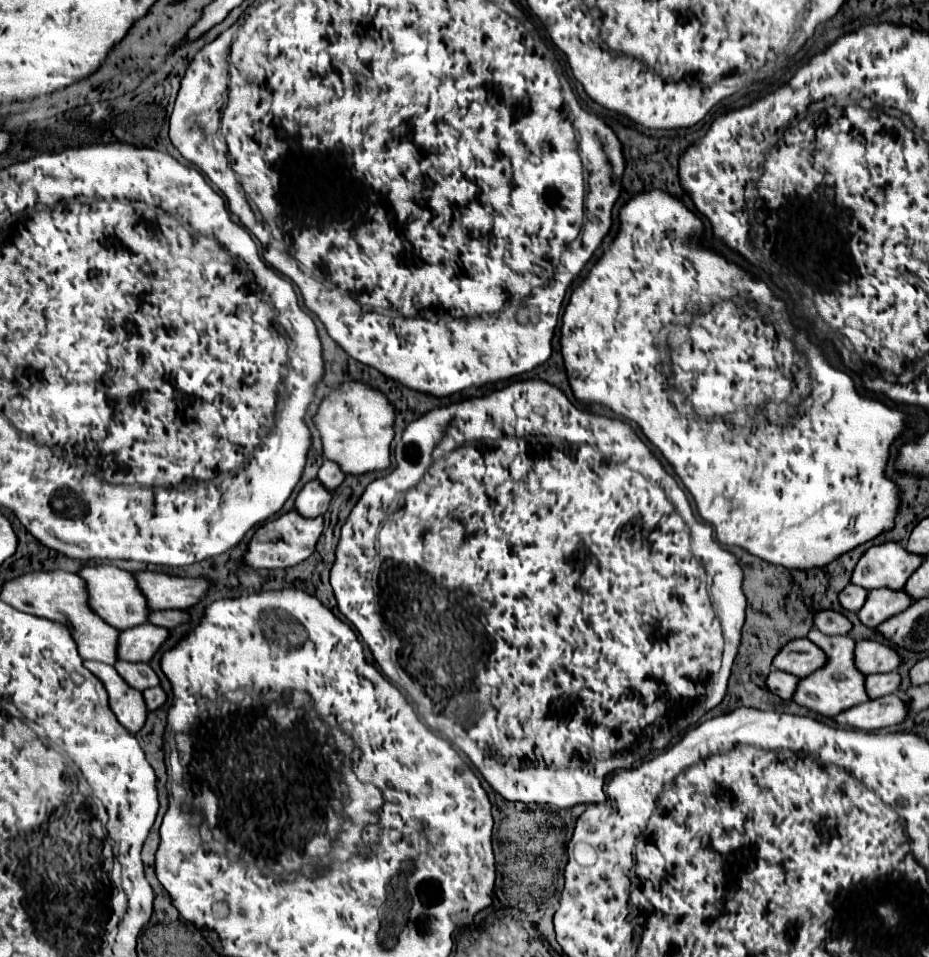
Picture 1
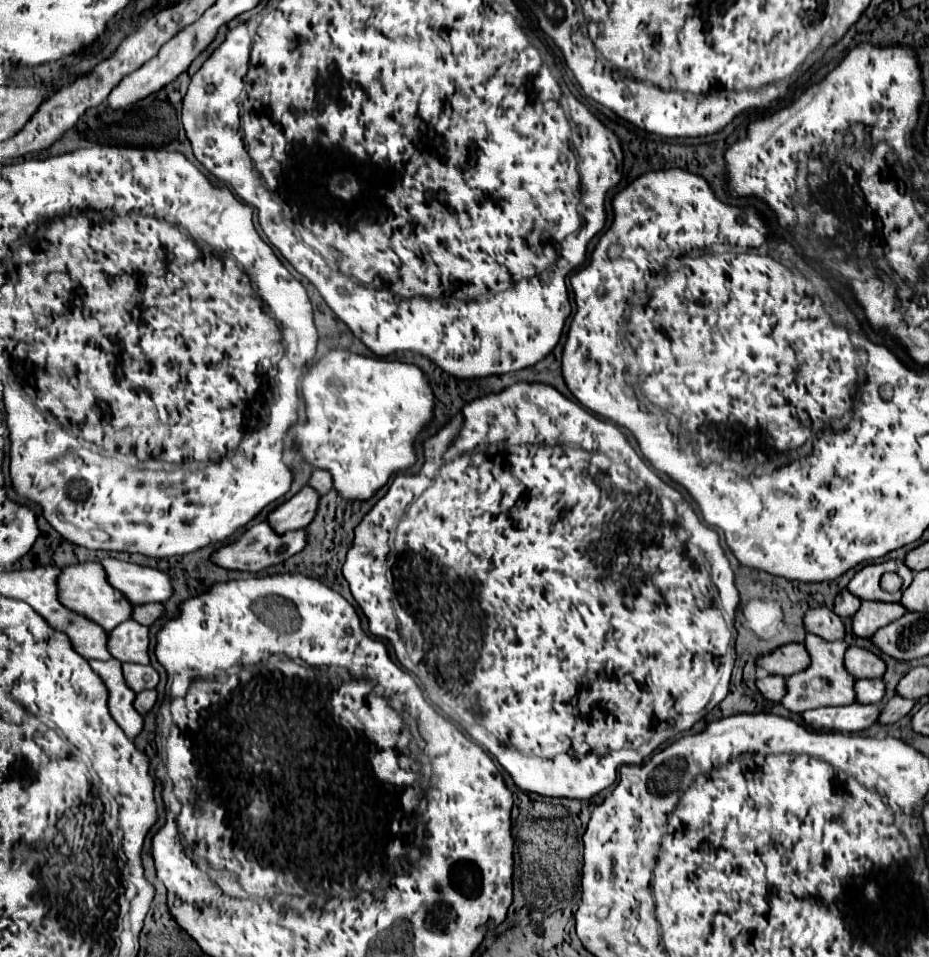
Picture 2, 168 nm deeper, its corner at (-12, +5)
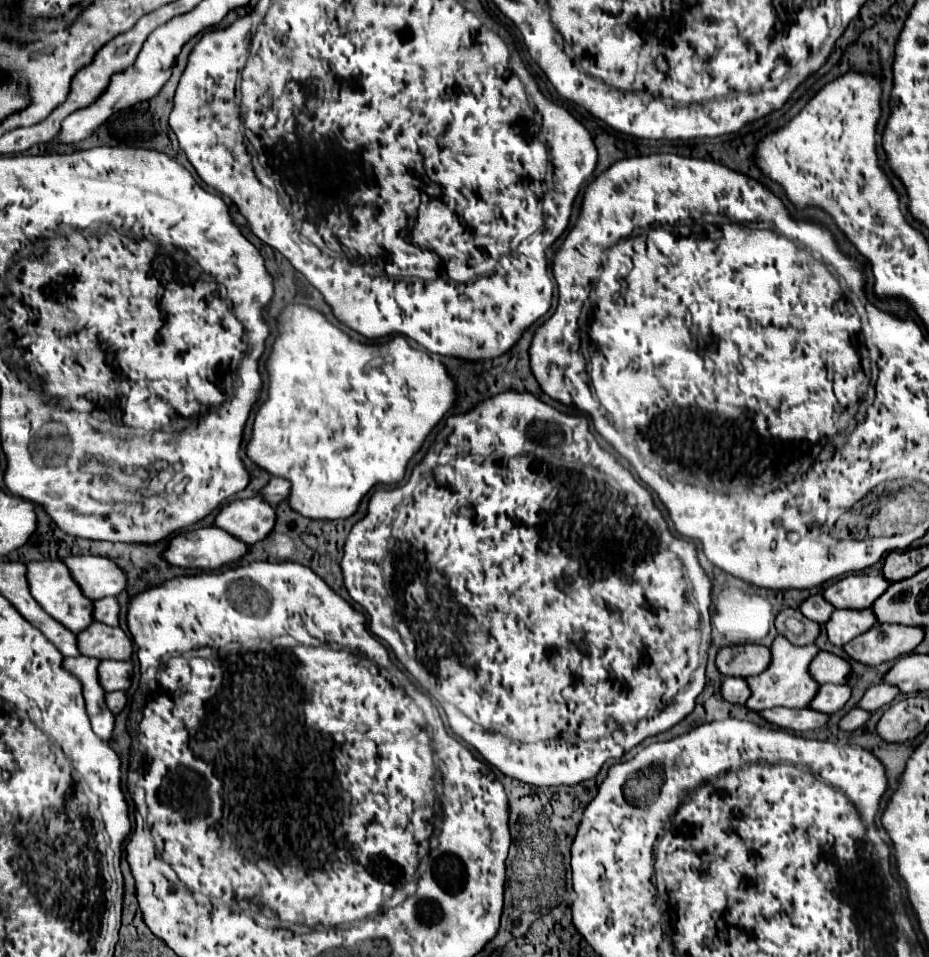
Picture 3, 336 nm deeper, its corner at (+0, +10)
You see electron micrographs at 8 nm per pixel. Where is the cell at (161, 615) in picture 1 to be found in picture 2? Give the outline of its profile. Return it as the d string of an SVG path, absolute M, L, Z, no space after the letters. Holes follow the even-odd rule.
M146 603L146 605L136 605L132 607L132 621L140 623L140 625L152 625L160 615L162 615L164 607L158 603Z

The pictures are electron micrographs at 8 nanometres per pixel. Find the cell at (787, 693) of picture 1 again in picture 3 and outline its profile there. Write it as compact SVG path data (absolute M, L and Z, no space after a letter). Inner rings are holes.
M724 678L722 680L722 696L728 702L736 702L736 704L746 704L746 700L750 698L750 686L744 678Z

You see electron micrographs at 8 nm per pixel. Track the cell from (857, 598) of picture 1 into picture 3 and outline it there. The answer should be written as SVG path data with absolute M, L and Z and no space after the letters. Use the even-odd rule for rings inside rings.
M816 594L816 596L810 596L800 606L800 610L802 610L802 614L806 614L806 618L810 618L810 620L814 620L814 622L818 622L818 624L824 626L830 620L830 616L832 616L832 612L836 608L830 602L826 602L822 594Z

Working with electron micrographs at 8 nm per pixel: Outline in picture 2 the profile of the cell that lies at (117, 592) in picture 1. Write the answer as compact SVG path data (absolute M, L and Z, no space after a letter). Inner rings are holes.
M80 563L80 565L68 565L60 569L58 575L58 595L60 603L68 607L70 611L88 617L96 625L100 625L104 631L112 631L122 621L128 621L132 615L132 605L126 597L122 597L120 591L116 591L108 581L102 565L98 563Z

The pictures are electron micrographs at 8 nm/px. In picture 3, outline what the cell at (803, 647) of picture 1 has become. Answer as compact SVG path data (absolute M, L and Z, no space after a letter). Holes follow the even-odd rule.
M742 644L728 646L718 652L716 664L724 676L756 676L762 674L772 662L770 648L762 644Z

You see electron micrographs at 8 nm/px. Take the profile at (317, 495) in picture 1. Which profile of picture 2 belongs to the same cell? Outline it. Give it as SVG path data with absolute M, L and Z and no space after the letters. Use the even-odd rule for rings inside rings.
M302 487L292 499L284 501L268 513L268 525L272 525L274 533L278 535L304 529L314 519L316 507L318 493L312 487Z

